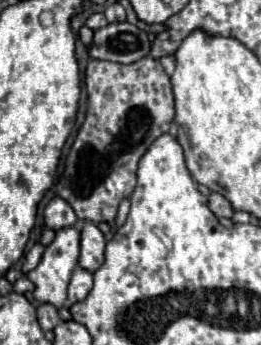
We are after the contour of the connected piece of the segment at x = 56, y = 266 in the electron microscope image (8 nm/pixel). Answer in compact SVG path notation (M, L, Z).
M67 227L57 231L51 245L45 247L41 263L27 273L35 285L35 299L39 303L53 303L61 309L67 301L67 285L79 259L79 231Z

